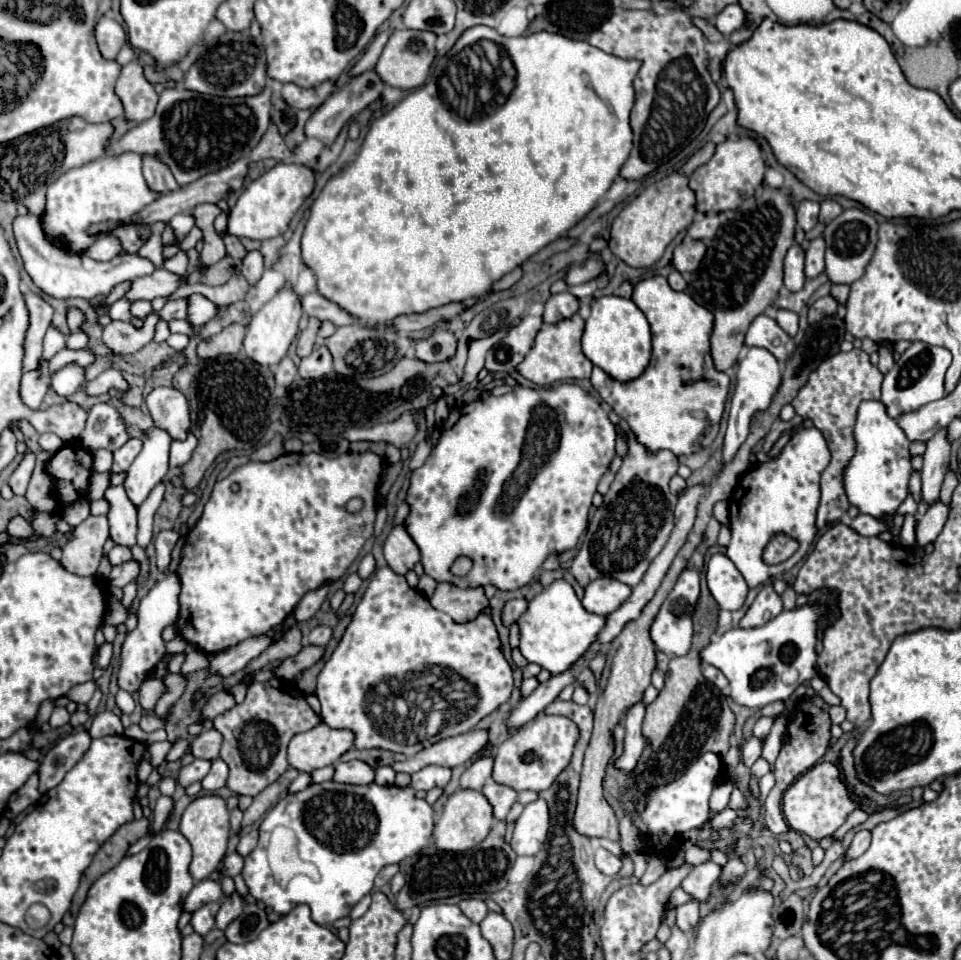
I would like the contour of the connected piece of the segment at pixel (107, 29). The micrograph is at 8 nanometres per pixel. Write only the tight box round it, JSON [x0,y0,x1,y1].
[96,17,126,59]

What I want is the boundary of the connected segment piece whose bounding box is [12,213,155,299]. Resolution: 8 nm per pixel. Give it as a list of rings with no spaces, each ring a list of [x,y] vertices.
[[[32,213],[28,215],[18,215],[12,223],[14,227],[14,237],[16,245],[20,251],[20,257],[24,261],[24,269],[32,277],[32,281],[48,295],[58,297],[58,299],[70,299],[70,297],[82,297],[82,299],[92,299],[96,295],[110,293],[112,287],[116,287],[122,281],[136,279],[150,275],[155,270],[155,266],[140,257],[138,253],[128,253],[128,255],[118,255],[112,261],[100,263],[94,261],[86,255],[68,255],[62,249],[56,249],[50,241],[46,241],[42,229],[40,229],[40,219]]]

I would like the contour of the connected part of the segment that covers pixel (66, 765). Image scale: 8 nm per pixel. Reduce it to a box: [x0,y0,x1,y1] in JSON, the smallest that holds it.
[40,731,92,793]

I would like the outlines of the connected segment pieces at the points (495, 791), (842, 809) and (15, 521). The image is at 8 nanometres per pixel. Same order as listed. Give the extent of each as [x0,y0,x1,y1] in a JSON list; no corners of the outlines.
[[482,781,516,821],[782,763,856,839],[6,515,32,539]]

